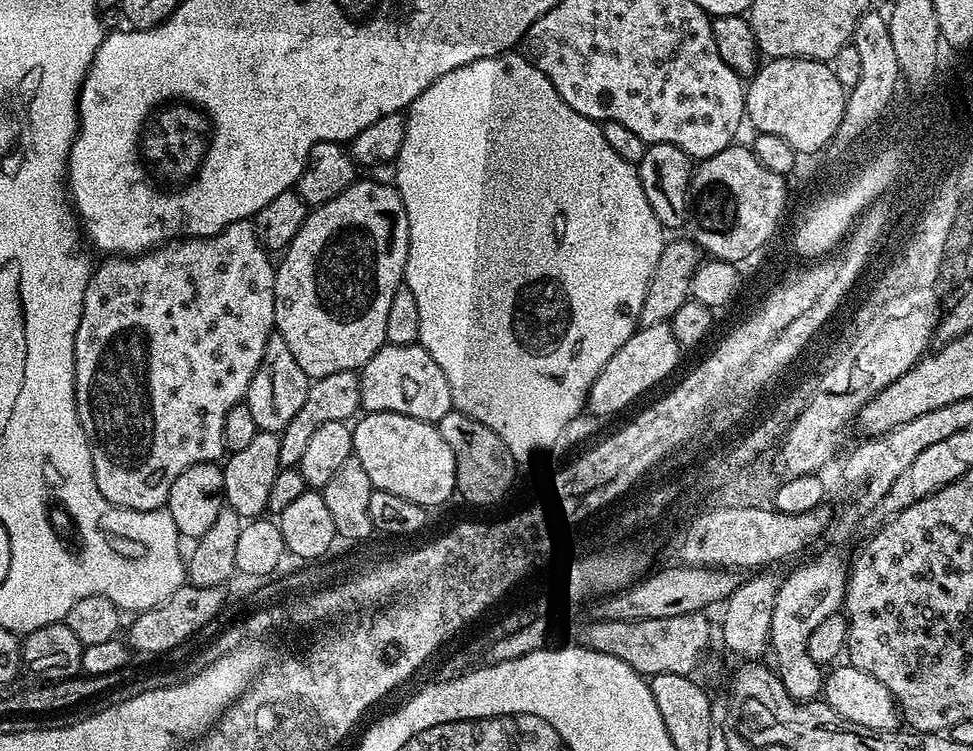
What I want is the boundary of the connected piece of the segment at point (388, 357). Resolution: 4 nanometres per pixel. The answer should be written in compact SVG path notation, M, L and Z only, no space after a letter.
M419 342L406 346L385 343L374 354L374 358L370 358L370 362L359 369L358 375L360 407L365 413L393 412L435 422L453 411L450 382L446 382L446 374L442 374L438 362L430 358Z

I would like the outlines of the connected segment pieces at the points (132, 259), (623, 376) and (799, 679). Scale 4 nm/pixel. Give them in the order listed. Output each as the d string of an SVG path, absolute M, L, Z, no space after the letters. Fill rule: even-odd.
M239 220L238 222L234 222L213 236L184 236L183 238L167 241L149 251L141 252L133 256L128 254L116 254L111 258L101 260L104 261L102 261L101 264L99 261L99 263L93 267L92 276L88 279L86 298L82 306L82 318L78 322L76 341L74 342L74 358L76 359L76 409L78 410L80 425L86 434L88 445L92 451L92 469L94 470L94 478L98 482L98 490L102 490L102 494L105 498L108 499L111 504L116 504L119 508L149 512L155 508L164 508L165 505L167 505L170 486L174 486L174 478L178 478L178 474L182 474L182 470L190 470L190 466L194 466L195 464L210 464L219 461L221 457L225 455L224 427L226 426L226 414L230 414L232 407L234 407L235 404L241 403L241 401L247 397L250 382L254 378L258 366L264 361L266 342L274 335L276 326L276 319L274 318L274 278L276 277L276 264L268 249L265 248L264 245L261 244L260 239L256 237L256 228L252 220Z
M671 323L637 327L636 333L606 362L602 374L588 392L587 411L596 416L612 416L627 404L644 396L655 384L660 384L680 364L682 349L672 333Z
M824 552L794 569L779 583L770 626L770 652L771 655L776 655L774 668L782 686L786 686L788 695L795 700L814 700L823 693L825 673L821 665L810 658L808 643L810 634L817 626L822 626L826 618L841 611L848 589L849 571L850 564L847 559L844 561L836 552Z

